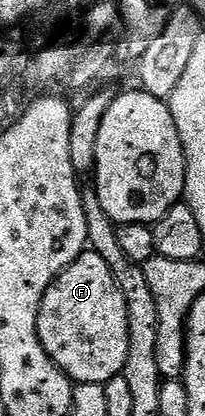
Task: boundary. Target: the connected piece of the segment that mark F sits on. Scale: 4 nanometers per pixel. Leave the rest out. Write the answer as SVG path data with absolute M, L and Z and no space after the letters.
M92 251L82 253L55 279L52 287L48 287L48 291L40 303L38 334L40 343L44 347L44 351L48 351L52 363L56 363L56 367L60 367L60 371L64 371L64 375L69 377L75 386L106 385L112 378L122 376L122 368L128 359L128 307L124 303L124 295L120 291L120 287L116 287L116 279L112 279L112 271L108 271L108 263L104 263L104 259L100 259L100 255L96 255Z

